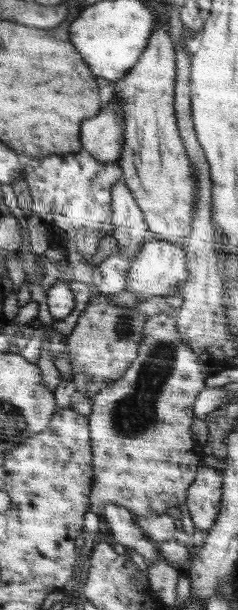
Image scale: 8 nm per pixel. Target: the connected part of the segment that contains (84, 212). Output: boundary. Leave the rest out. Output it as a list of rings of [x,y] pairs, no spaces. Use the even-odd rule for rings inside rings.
[[[82,149],[78,154],[26,160],[24,168],[32,195],[33,214],[38,214],[46,233],[56,228],[62,230],[68,252],[78,252],[82,261],[89,263],[96,256],[100,242],[108,235],[112,237],[111,190],[114,184],[122,181],[119,164],[100,163]]]

